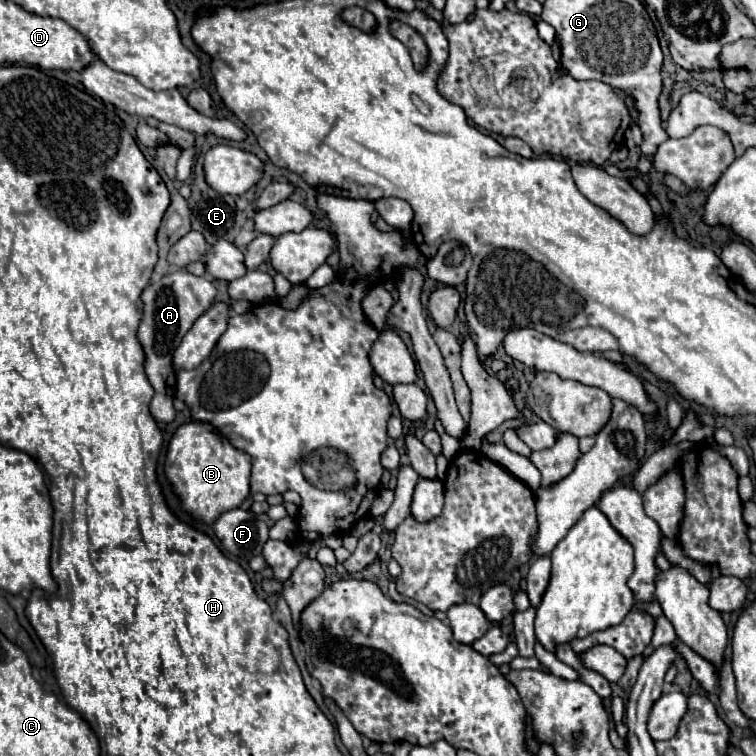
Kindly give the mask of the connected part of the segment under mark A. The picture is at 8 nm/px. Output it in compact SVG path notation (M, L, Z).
M179 269L175 273L167 273L157 283L151 283L143 289L143 319L137 329L137 339L145 351L145 375L155 389L151 399L151 415L155 421L171 423L175 419L173 409L173 395L175 395L175 371L171 365L173 351L179 347L183 335L191 329L191 325L205 313L215 301L217 289L207 277L197 277Z

